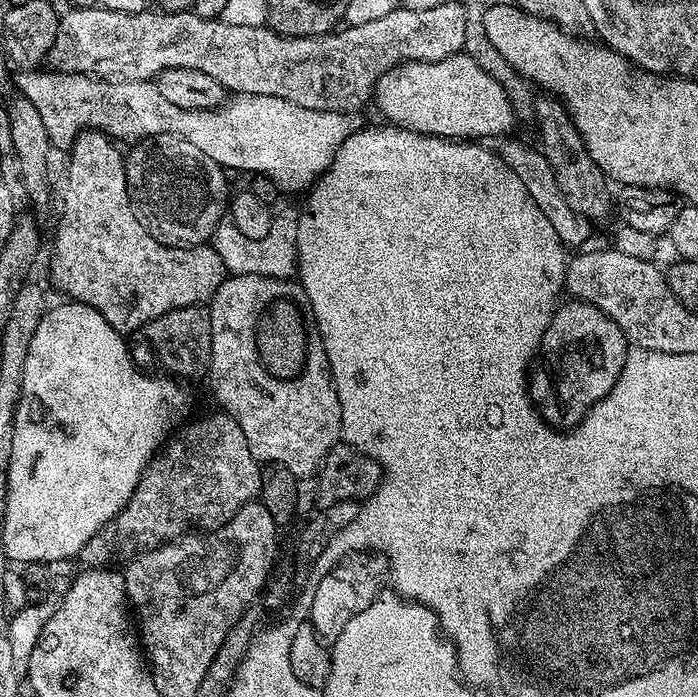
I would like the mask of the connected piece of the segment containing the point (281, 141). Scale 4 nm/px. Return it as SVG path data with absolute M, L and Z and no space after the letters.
M28 70L17 78L20 87L19 95L34 104L46 126L46 134L53 149L71 145L77 132L95 130L104 132L113 141L128 140L135 142L145 140L147 136L158 134L174 134L178 138L186 138L206 154L214 163L225 170L233 168L236 172L248 172L257 176L265 176L276 183L277 189L288 192L300 192L311 189L312 185L324 175L324 171L334 162L338 150L346 138L354 131L353 117L347 112L327 112L326 110L306 110L306 106L298 106L287 98L274 98L266 94L233 95L225 99L219 108L210 110L182 110L182 106L174 106L163 94L158 94L155 83L146 80L125 80L113 82L101 80L94 76L70 74L55 70Z

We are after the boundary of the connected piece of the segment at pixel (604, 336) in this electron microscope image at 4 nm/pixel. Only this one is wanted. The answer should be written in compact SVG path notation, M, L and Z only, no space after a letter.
M575 298L561 303L546 326L542 341L542 356L548 363L552 384L556 387L556 400L539 401L539 415L553 430L575 428L584 421L584 415L599 400L606 398L622 374L630 345L622 330L602 310L587 300Z

